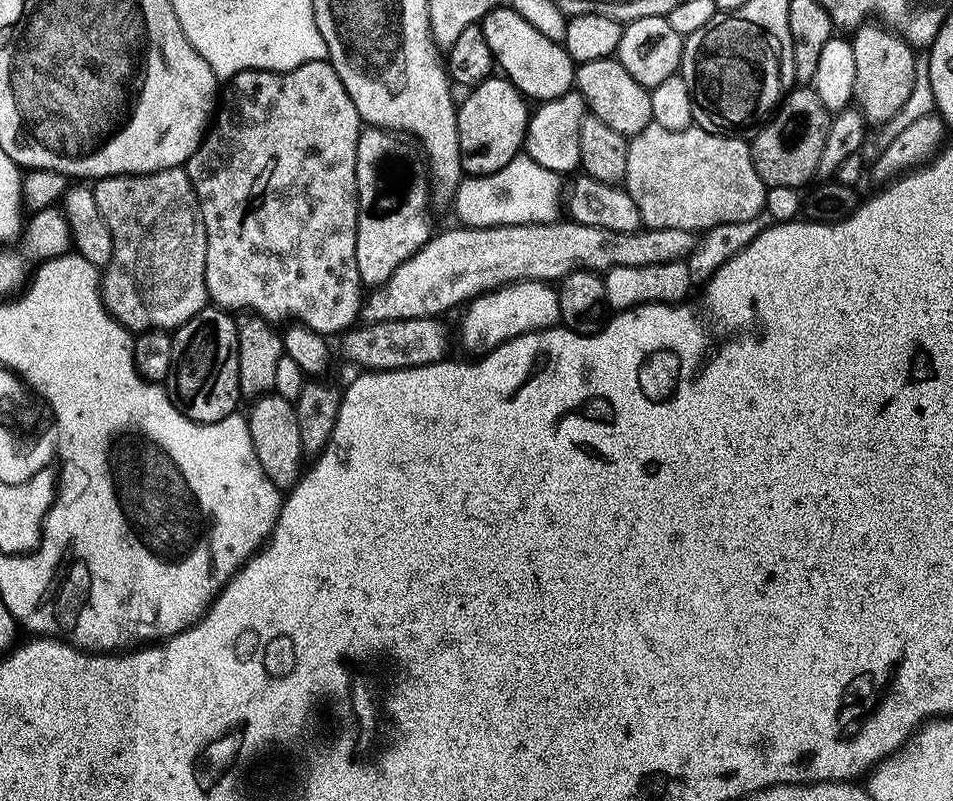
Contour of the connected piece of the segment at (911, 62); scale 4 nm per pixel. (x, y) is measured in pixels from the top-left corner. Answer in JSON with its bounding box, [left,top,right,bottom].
[850,22,917,125]

